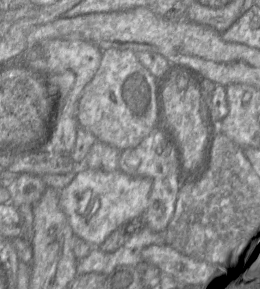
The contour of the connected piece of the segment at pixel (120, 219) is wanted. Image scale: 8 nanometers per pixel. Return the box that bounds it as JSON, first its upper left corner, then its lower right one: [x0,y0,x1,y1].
[58,167,152,247]

